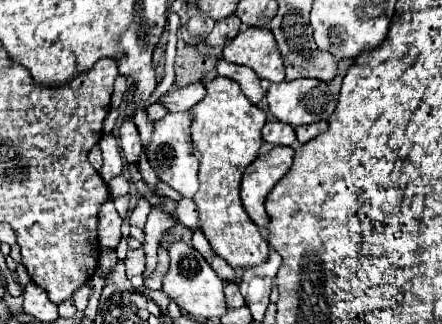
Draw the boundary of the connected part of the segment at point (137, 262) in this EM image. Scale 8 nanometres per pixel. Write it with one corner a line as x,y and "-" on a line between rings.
140,248
138,250
130,250
124,264
126,264
126,276
128,278
142,274
144,272
144,252

